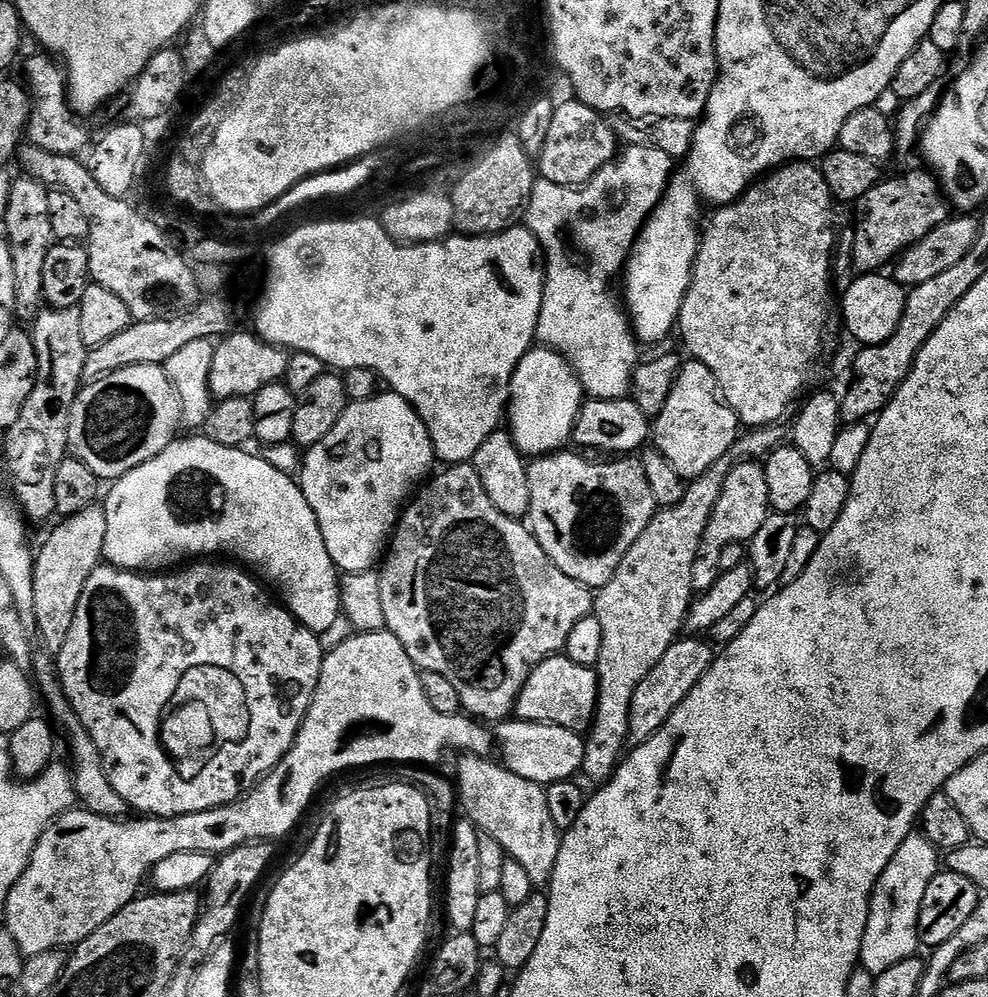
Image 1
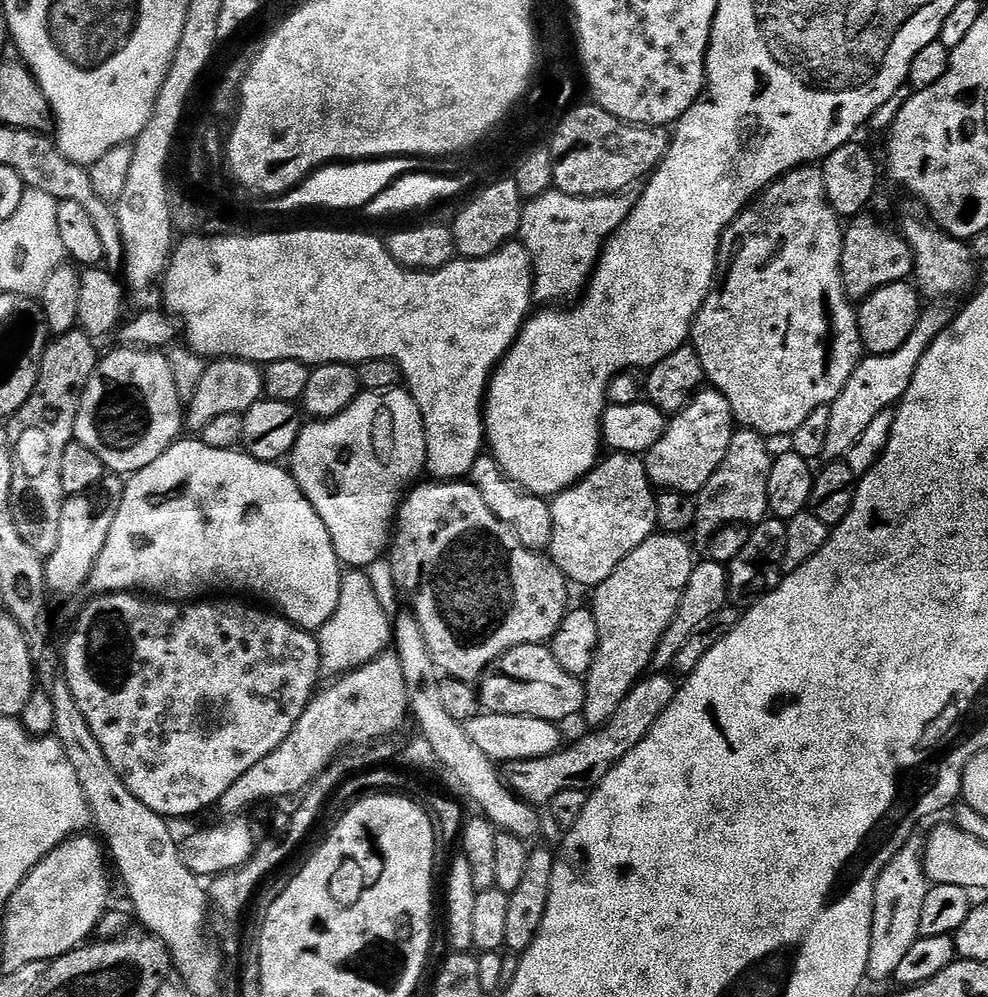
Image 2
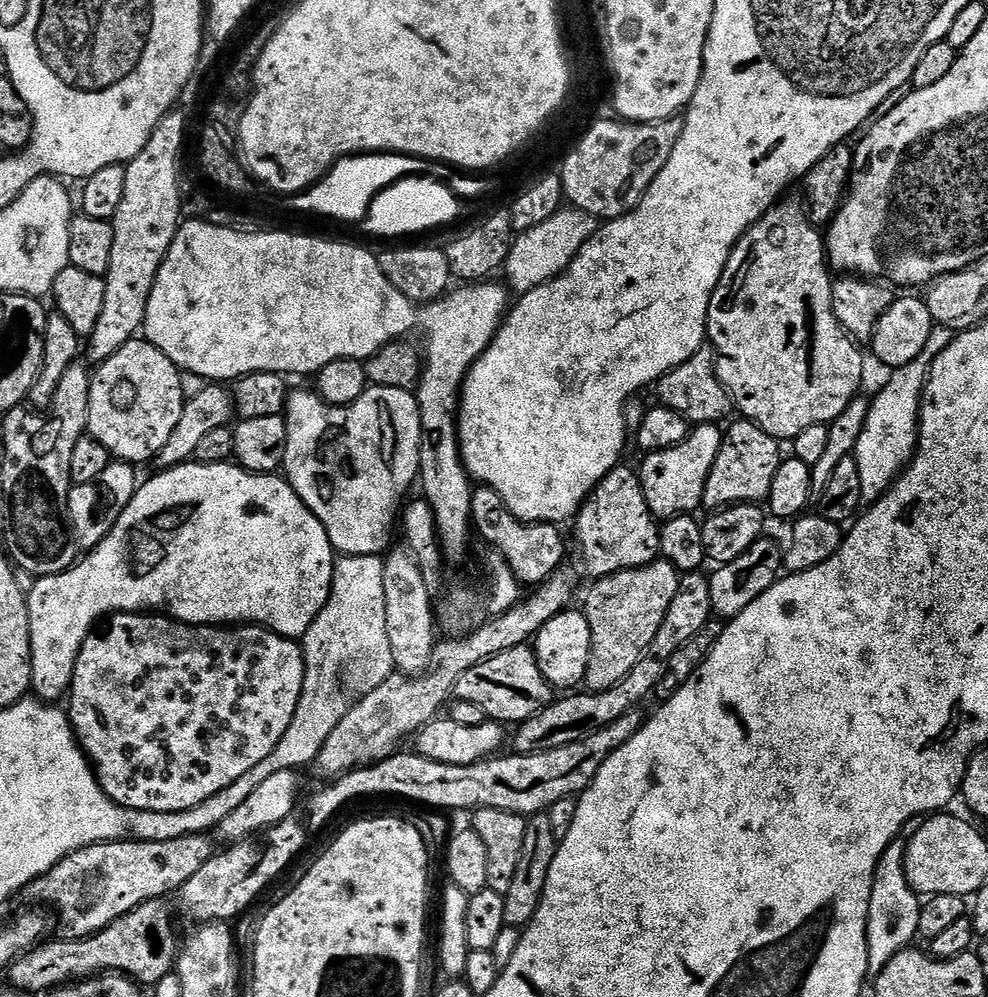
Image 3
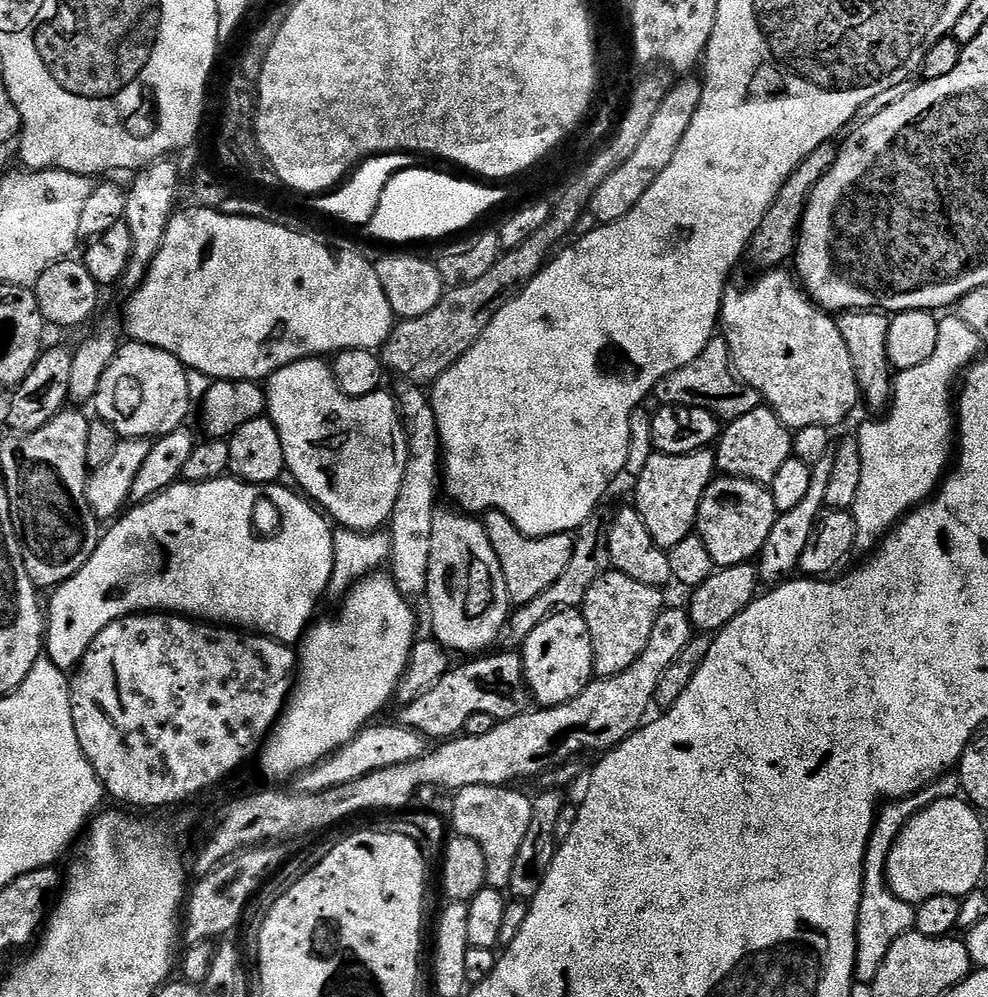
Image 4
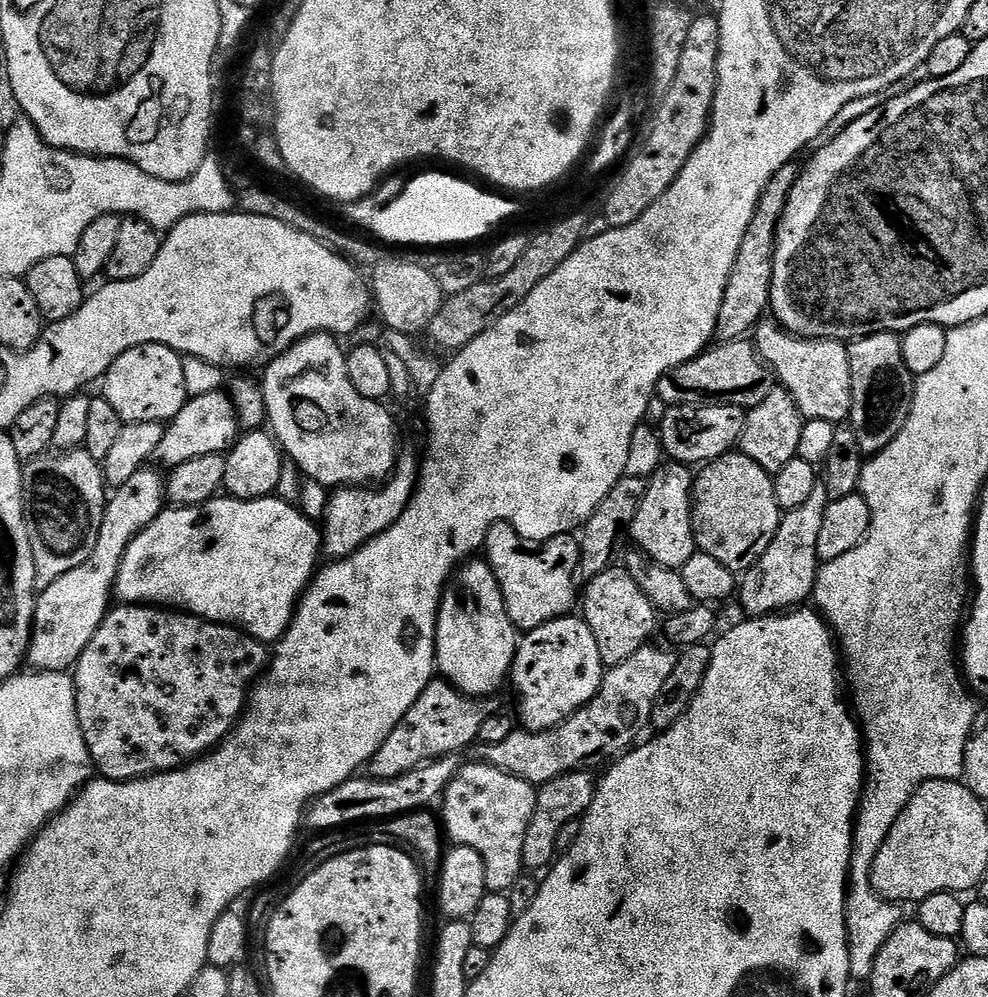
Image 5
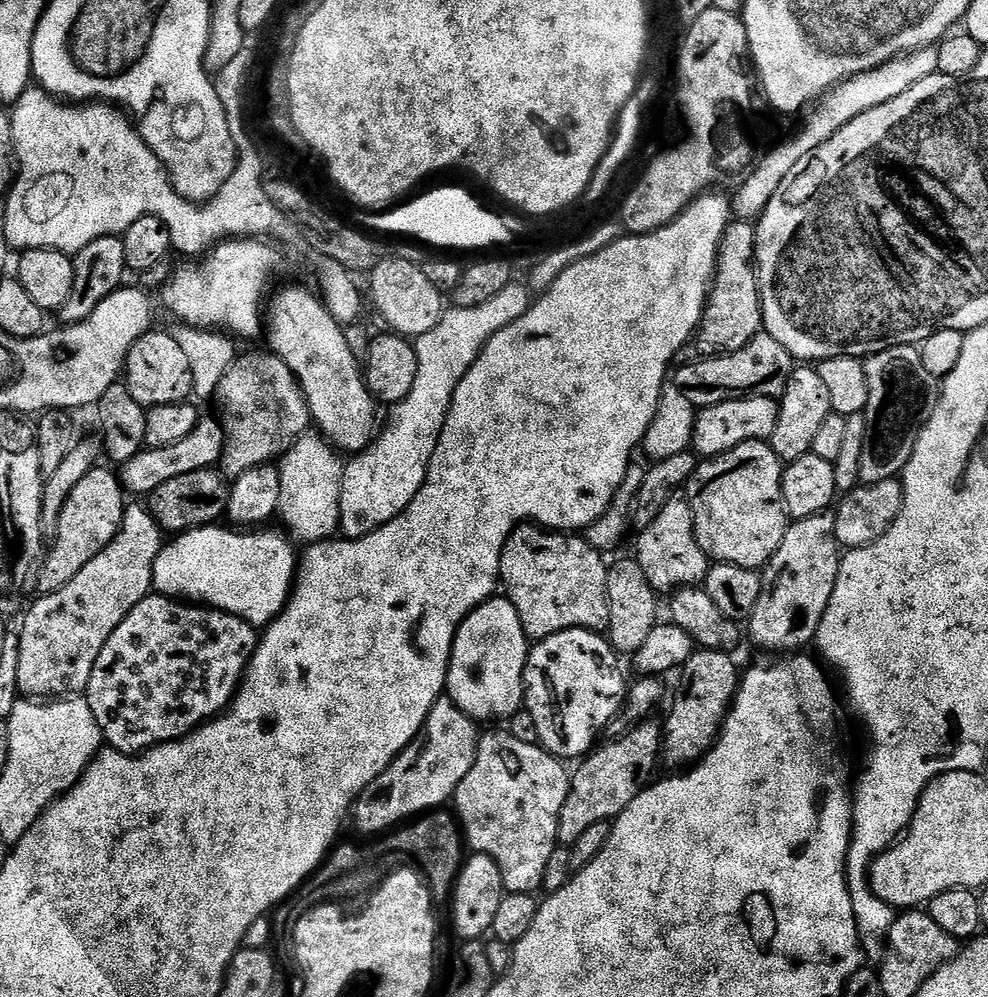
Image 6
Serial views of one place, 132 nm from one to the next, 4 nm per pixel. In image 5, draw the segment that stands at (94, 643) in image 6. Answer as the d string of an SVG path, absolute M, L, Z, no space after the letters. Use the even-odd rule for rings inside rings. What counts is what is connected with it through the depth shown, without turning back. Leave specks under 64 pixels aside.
M145 466L122 482L122 486L112 488L102 514L102 530L98 530L98 542L90 558L82 562L82 566L70 570L70 574L62 574L58 582L37 595L26 657L27 663L32 663L31 667L37 673L67 673L75 669L86 646L90 646L94 634L98 634L113 603L118 570L130 542L134 542L134 538L142 534L142 530L146 530L146 526L150 526L150 522L154 522L166 507L165 477L159 474L155 467Z

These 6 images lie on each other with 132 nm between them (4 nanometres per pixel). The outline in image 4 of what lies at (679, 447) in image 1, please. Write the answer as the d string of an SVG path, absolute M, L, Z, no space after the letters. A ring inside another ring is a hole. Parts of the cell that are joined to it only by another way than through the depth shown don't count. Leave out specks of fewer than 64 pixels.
M703 448L690 454L662 454L653 451L651 455L641 466L640 477L636 480L634 507L642 522L646 522L650 538L654 538L660 548L667 550L678 546L682 538L695 533L702 494L706 494L718 472L716 453Z

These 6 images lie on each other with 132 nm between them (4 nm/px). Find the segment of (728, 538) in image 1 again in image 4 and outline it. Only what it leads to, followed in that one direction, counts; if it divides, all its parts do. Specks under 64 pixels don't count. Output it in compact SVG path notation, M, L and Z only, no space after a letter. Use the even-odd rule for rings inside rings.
M761 406L742 414L742 418L727 421L714 445L716 467L725 476L740 476L755 484L771 485L774 474L792 454L793 433L780 421L772 408Z

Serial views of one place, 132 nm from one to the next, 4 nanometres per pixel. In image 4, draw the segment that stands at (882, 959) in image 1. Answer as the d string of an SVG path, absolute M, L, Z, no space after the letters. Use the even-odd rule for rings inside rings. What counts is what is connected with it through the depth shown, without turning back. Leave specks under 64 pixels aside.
M945 774L934 784L929 784L921 792L906 796L903 800L885 803L879 809L876 825L872 827L872 836L868 839L868 849L864 859L864 881L862 882L862 898L860 913L856 923L856 976L871 978L878 974L878 966L882 966L882 958L890 951L890 946L902 934L913 931L916 922L916 909L913 905L902 902L890 890L886 878L886 866L890 858L890 850L902 834L902 830L926 806L939 800L951 800L961 795L959 779L955 775Z

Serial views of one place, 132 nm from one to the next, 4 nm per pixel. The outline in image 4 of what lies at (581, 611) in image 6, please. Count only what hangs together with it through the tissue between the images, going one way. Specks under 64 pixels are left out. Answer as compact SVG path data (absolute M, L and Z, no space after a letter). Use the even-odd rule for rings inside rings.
M489 512L483 517L482 523L490 542L494 546L494 554L498 554L498 562L502 562L505 574L524 572L517 580L515 586L509 587L508 599L513 605L519 606L538 598L550 587L555 580L566 570L572 557L573 537L569 533L554 534L553 536L527 536L522 534L501 512ZM516 584L520 588L516 588Z

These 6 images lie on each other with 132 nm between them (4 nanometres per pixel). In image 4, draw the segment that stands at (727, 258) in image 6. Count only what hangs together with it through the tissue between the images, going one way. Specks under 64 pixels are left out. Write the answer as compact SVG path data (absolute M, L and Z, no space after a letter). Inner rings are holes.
M832 142L810 150L808 157L796 167L794 174L790 174L790 178L786 178L782 190L778 190L778 198L774 198L770 210L766 210L766 214L762 218L762 226L758 226L752 243L748 246L746 256L749 261L752 259L754 267L760 268L759 270L776 270L783 265L780 264L783 260L791 261L795 257L796 237L800 231L800 223L804 217L808 199L814 186L818 186L818 182L822 182L822 178L826 178L830 166L834 166L837 151L837 145Z

